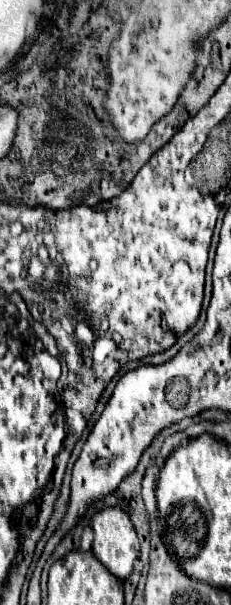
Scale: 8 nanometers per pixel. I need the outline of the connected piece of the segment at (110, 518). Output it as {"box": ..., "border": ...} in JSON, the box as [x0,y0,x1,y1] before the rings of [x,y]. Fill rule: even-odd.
{"box":[92,507,140,581],"border":[[[104,507],[94,515],[92,531],[94,555],[114,577],[124,581],[140,555],[140,541],[130,517],[118,507]]]}

